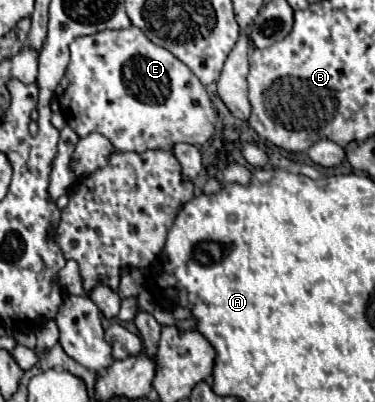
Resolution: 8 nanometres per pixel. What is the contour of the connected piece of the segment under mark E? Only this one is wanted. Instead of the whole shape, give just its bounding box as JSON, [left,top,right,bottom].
[55,27,215,153]

